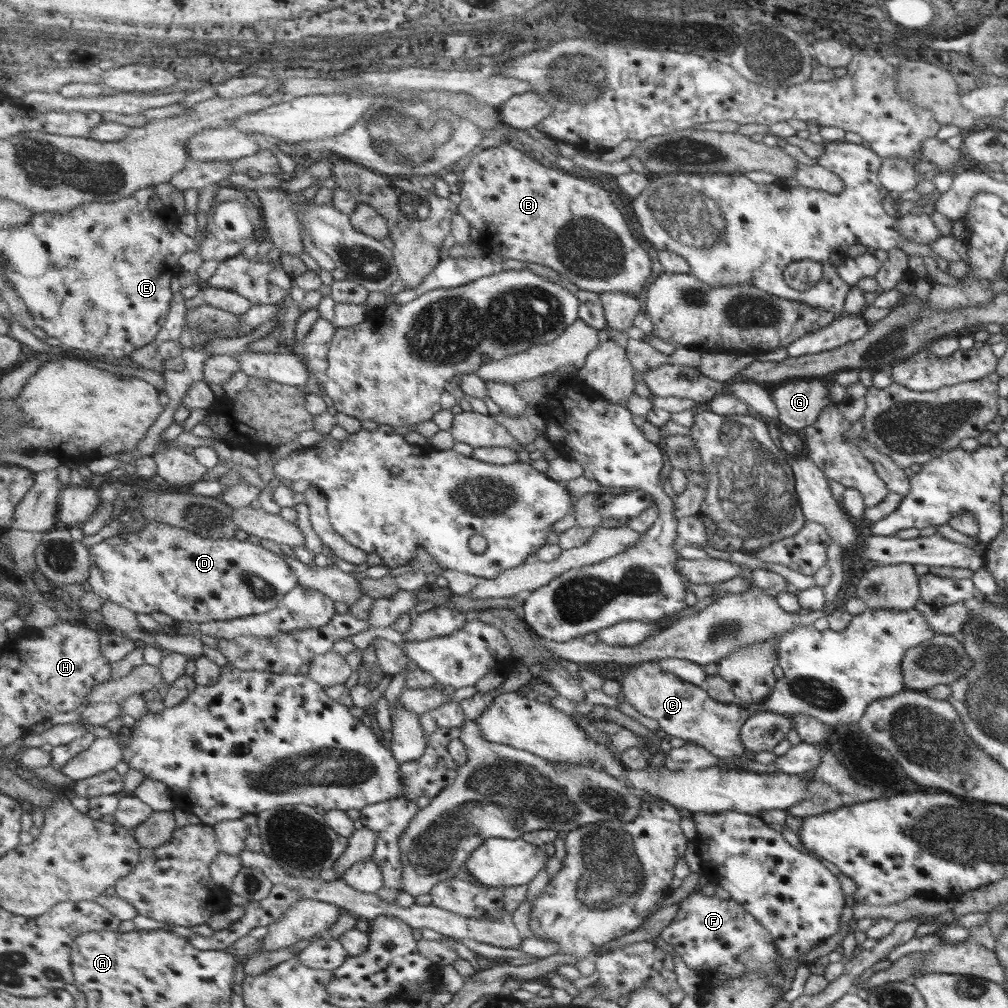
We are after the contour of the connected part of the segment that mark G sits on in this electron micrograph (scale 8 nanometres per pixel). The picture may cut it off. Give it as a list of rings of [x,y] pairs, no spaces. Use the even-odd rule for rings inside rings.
[[[799,378],[783,386],[770,388],[778,409],[778,419],[788,430],[800,433],[819,417],[820,411],[830,403],[830,386],[824,380]]]

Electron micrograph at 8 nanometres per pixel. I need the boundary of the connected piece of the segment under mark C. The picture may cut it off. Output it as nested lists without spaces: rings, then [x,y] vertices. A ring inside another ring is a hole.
[[[659,661],[644,662],[631,668],[628,665],[621,685],[626,701],[645,717],[657,720],[670,737],[683,738],[687,743],[695,742],[718,759],[740,757],[746,751],[740,733],[750,716],[743,704],[713,699],[702,686],[666,672]]]

